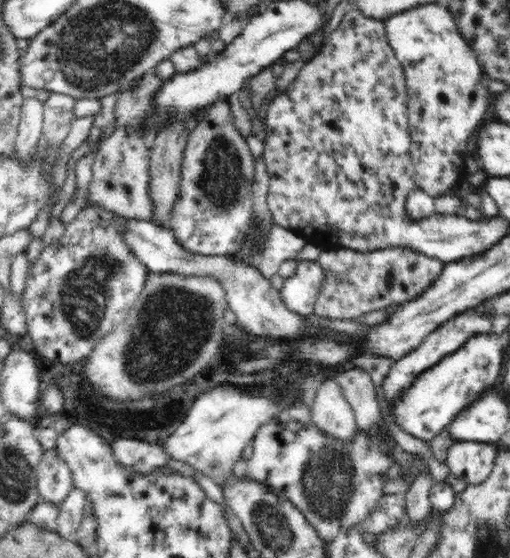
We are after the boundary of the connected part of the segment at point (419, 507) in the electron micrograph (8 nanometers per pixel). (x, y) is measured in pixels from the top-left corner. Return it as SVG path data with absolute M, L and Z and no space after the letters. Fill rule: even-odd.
M429 470L421 472L412 484L409 484L405 500L406 507L404 513L409 517L409 521L413 525L422 523L432 511L432 504L430 503L430 490L434 485L435 480L430 475Z

